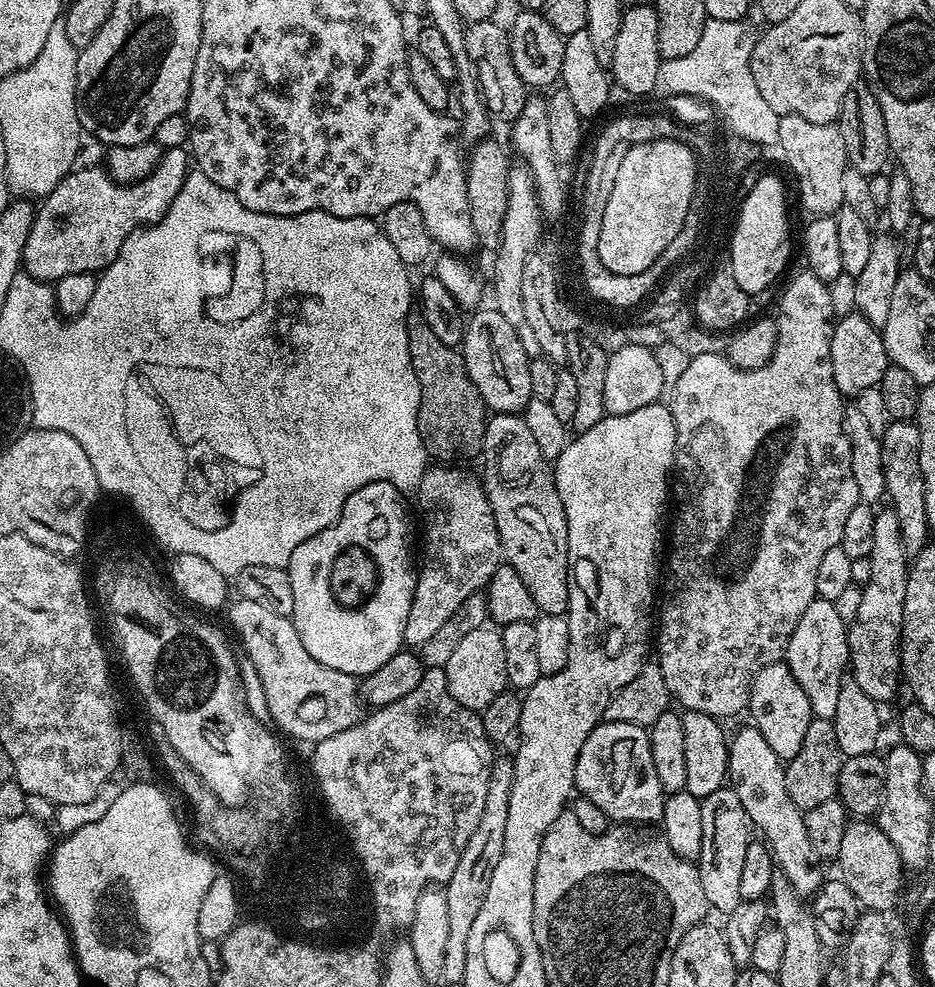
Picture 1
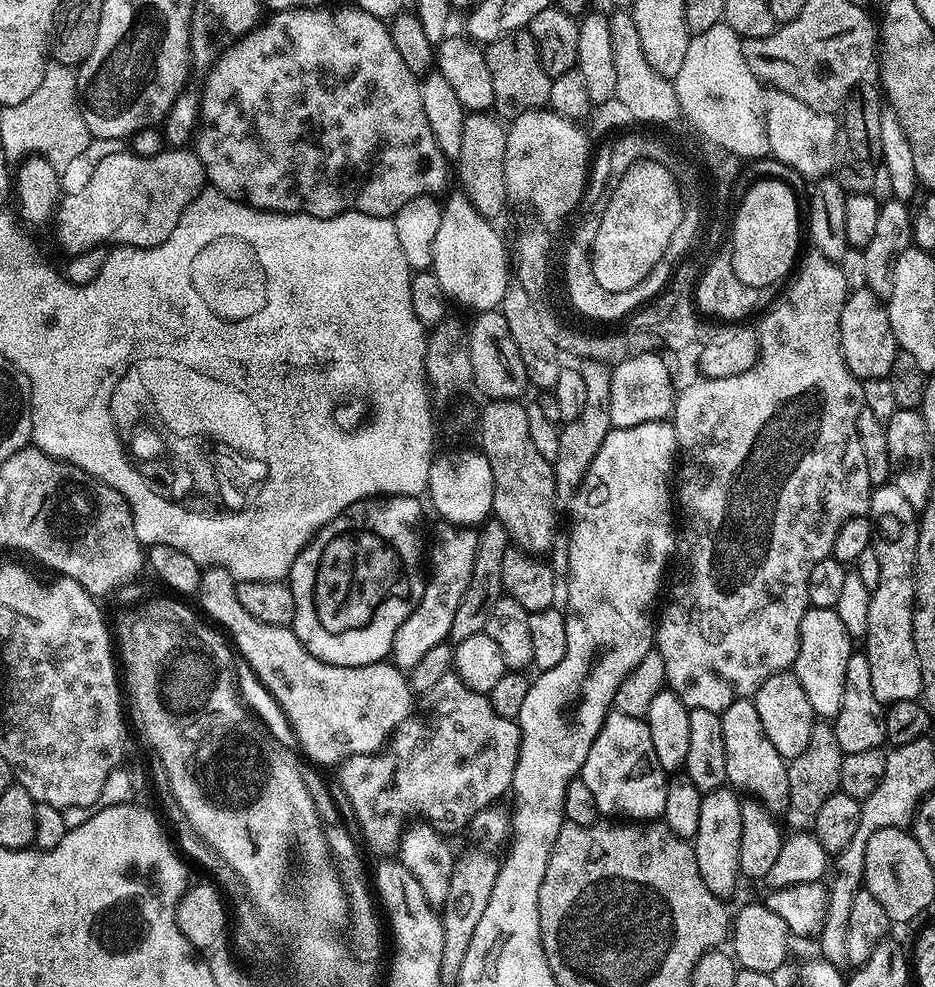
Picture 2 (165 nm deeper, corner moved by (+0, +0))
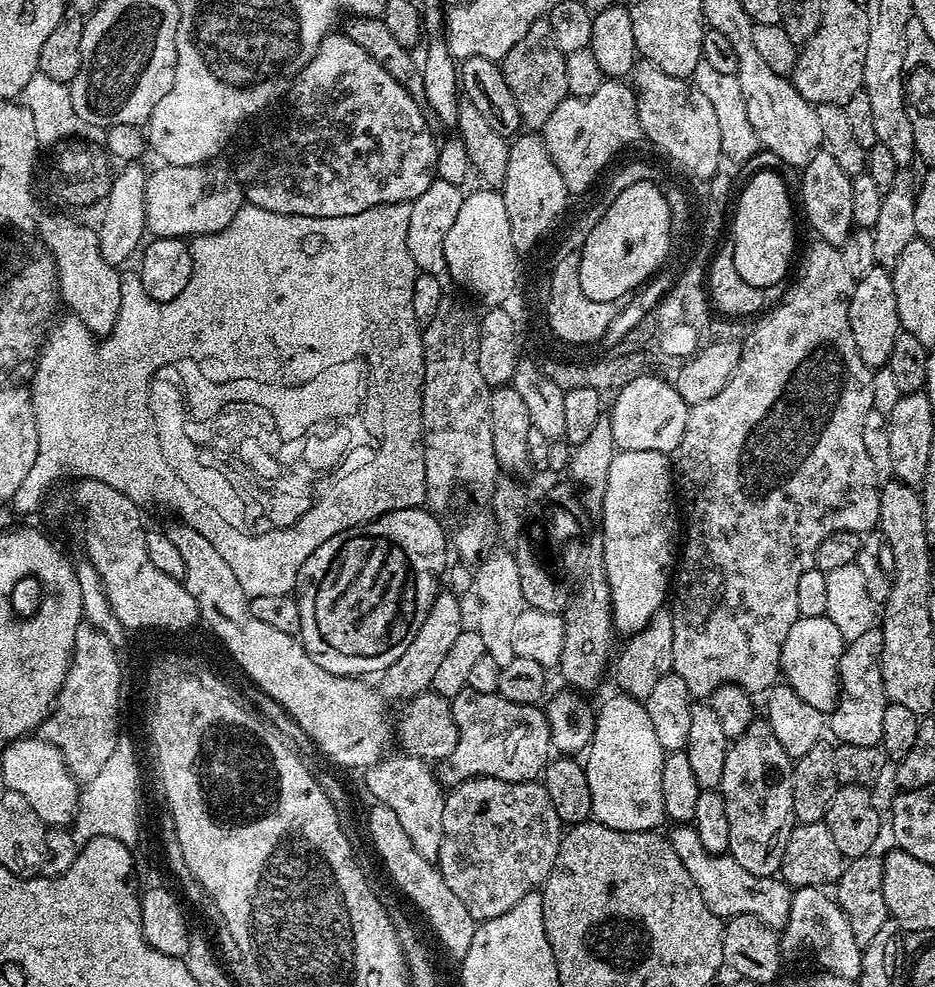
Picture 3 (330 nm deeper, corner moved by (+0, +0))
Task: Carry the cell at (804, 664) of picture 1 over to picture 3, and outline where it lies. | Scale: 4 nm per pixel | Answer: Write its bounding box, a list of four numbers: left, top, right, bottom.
[780,615,846,714]

